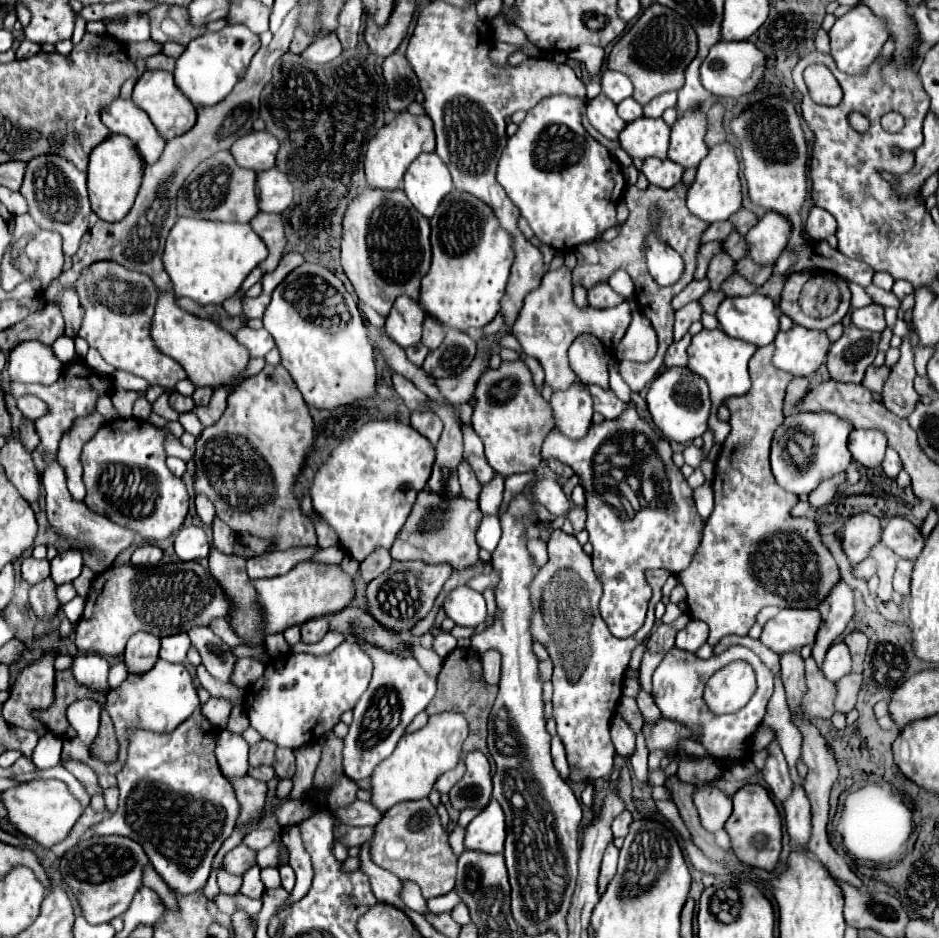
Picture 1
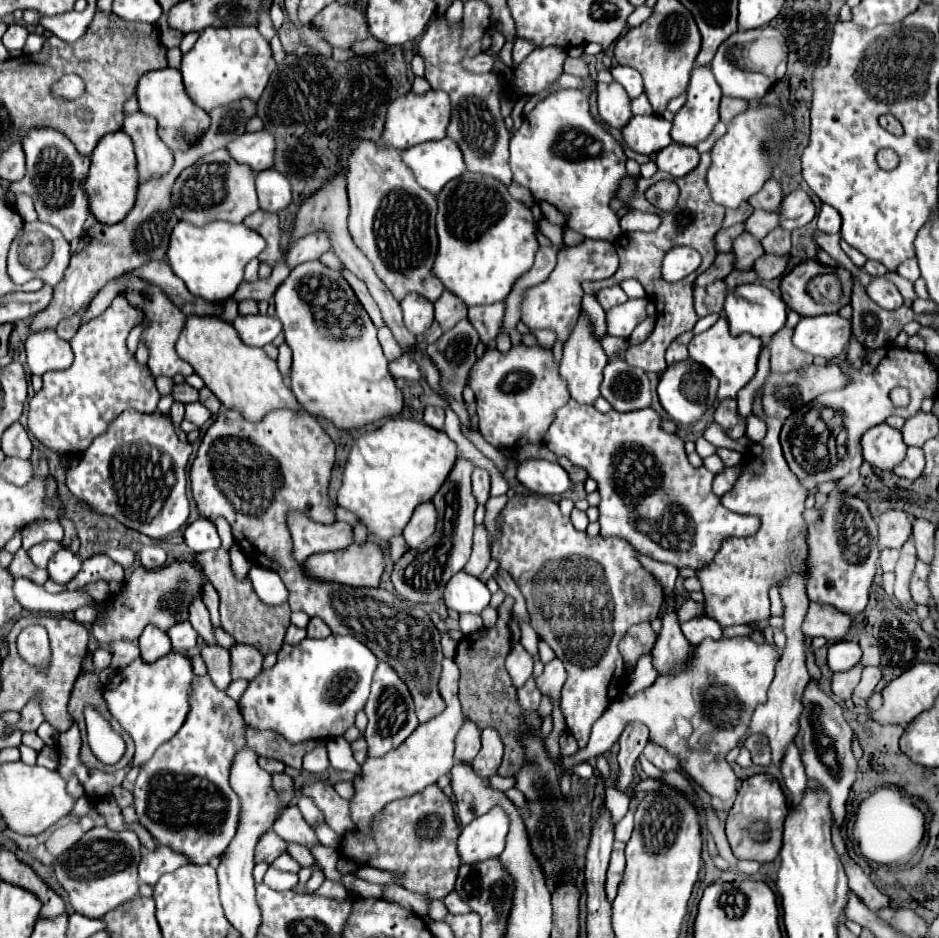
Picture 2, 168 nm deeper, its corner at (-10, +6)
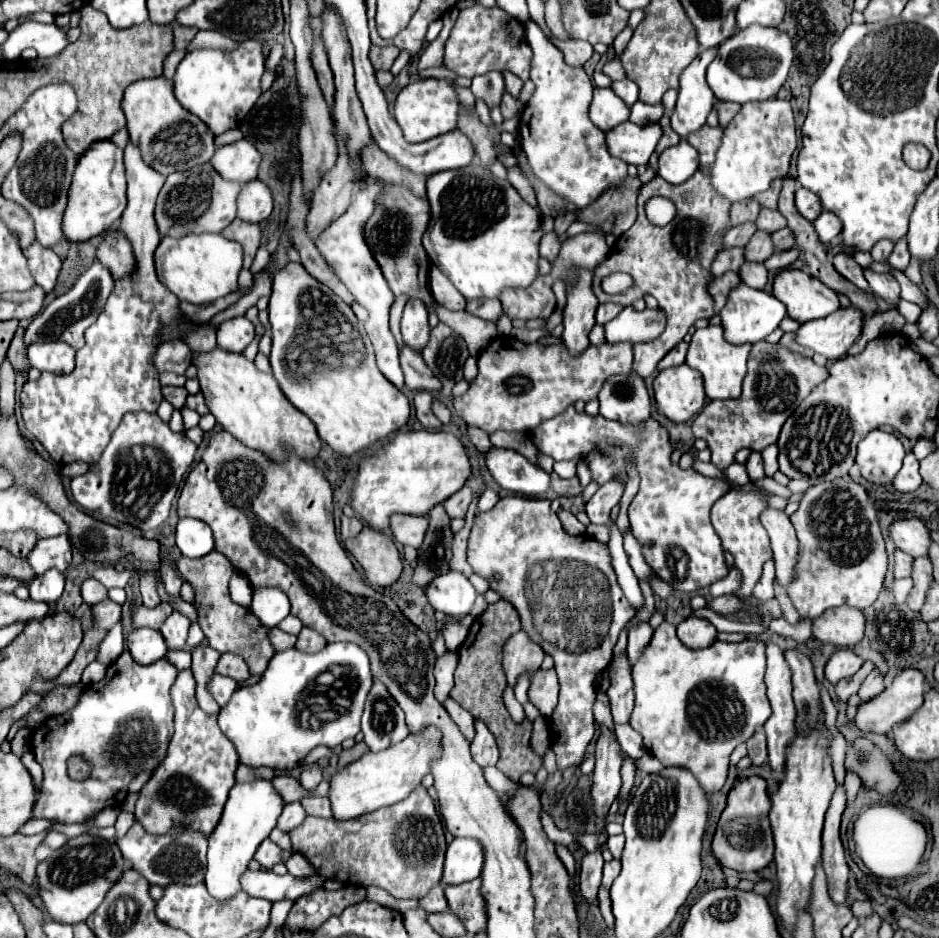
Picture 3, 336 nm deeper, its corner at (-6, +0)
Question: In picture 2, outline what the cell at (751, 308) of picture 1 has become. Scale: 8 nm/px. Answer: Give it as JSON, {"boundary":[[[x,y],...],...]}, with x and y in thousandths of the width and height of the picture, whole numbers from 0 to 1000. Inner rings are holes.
{"boundary":[[[804,301],[804,303],[785,305],[783,309],[778,309],[778,311],[774,313],[772,335],[774,335],[774,343],[776,343],[776,350],[778,350],[778,356],[781,356],[781,358],[800,356],[800,358],[810,360],[813,367],[817,367],[817,365],[821,362],[821,358],[836,348],[838,326],[836,326],[836,322],[834,322],[825,311],[821,311],[821,309],[815,307],[813,303]]]}

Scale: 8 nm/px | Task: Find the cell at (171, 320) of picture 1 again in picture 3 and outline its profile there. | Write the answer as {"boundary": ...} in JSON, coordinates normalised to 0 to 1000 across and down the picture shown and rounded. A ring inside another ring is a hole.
{"boundary":[[[229,369],[225,375],[203,375],[203,388],[210,392],[210,405],[214,409],[214,418],[218,422],[218,429],[237,458],[246,461],[252,469],[257,469],[265,478],[282,480],[291,490],[301,490],[301,475],[314,478],[323,488],[329,488],[329,490],[335,488],[335,484],[342,478],[342,469],[335,461],[335,454],[331,452],[331,448],[323,439],[318,439],[304,424],[291,397],[278,397],[259,377],[248,377],[248,375],[242,375],[233,369]]]}

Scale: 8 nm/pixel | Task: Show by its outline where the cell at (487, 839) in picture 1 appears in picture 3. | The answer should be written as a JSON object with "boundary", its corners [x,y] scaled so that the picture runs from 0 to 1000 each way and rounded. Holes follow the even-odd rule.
{"boundary":[[[485,893],[476,904],[470,942],[491,942],[506,938],[514,928],[514,900],[506,893]]]}

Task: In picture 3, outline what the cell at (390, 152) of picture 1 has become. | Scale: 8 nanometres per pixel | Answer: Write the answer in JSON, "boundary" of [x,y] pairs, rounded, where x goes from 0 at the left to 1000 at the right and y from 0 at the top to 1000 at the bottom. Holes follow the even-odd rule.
{"boundary":[[[444,85],[429,94],[421,107],[421,128],[429,139],[433,151],[453,151],[487,136],[489,107],[482,92],[476,85]]]}

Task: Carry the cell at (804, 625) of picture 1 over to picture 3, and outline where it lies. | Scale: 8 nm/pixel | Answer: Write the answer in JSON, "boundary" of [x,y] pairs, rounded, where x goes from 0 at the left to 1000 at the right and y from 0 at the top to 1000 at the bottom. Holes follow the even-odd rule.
{"boundary":[[[894,646],[876,652],[876,657],[866,661],[866,680],[876,684],[876,687],[889,687],[891,691],[908,691],[911,687],[917,684],[921,676],[921,657],[917,650],[911,650],[906,646]]]}

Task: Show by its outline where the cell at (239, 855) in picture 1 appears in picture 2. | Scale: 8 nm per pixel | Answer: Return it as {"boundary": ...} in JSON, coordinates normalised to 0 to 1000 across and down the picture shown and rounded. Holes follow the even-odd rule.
{"boundary":[[[286,885],[286,887],[282,887],[276,893],[276,900],[272,904],[272,919],[284,919],[284,921],[289,921],[304,906],[306,906],[304,896],[299,896],[291,885]]]}

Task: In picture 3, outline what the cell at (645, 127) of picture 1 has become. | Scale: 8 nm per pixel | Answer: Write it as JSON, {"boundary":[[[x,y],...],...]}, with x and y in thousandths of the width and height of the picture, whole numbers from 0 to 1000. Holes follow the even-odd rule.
{"boundary":[[[663,130],[646,141],[646,156],[655,168],[663,168],[668,175],[689,175],[704,149],[706,139],[702,132],[674,132]]]}

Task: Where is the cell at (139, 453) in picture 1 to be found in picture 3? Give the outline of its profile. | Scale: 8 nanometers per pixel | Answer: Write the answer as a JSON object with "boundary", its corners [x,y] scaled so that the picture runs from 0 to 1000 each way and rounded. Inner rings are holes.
{"boundary":[[[137,439],[95,503],[76,510],[78,533],[95,546],[137,559],[150,567],[165,565],[178,557],[184,531],[208,482],[210,473],[197,463],[182,461],[180,452],[167,441]]]}

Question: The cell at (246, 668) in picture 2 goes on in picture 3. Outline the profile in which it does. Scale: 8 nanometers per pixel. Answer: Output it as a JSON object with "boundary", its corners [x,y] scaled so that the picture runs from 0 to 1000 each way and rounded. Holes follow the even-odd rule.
{"boundary":[[[242,695],[242,697],[237,697],[237,699],[233,701],[231,716],[233,716],[235,721],[248,723],[252,729],[259,729],[259,727],[267,721],[267,719],[265,719],[265,712],[263,712],[263,708],[261,708],[261,704],[259,704],[257,699],[246,697],[246,695]]]}

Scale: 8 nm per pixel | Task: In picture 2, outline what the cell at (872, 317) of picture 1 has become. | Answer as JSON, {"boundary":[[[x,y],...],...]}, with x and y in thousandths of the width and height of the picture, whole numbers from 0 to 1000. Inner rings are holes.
{"boundary":[[[930,294],[923,305],[923,311],[942,330],[953,330],[962,324],[962,316],[957,313],[955,305],[942,294]]]}

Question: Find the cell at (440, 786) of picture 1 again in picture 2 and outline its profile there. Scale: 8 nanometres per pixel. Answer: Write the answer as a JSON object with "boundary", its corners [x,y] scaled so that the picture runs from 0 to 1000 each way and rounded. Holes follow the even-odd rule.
{"boundary":[[[495,765],[491,778],[485,787],[485,810],[487,812],[497,812],[497,814],[504,812],[504,808],[508,806],[508,802],[512,797],[510,785],[512,785],[512,778],[506,774],[506,770]]]}

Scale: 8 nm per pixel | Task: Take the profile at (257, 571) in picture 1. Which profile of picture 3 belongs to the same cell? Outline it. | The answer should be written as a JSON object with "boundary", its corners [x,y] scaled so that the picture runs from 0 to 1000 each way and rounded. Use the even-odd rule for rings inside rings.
{"boundary":[[[363,550],[363,557],[365,557],[365,567],[363,567],[363,576],[365,578],[372,576],[372,574],[378,574],[384,567],[384,563],[387,563],[387,559],[380,552]]]}

